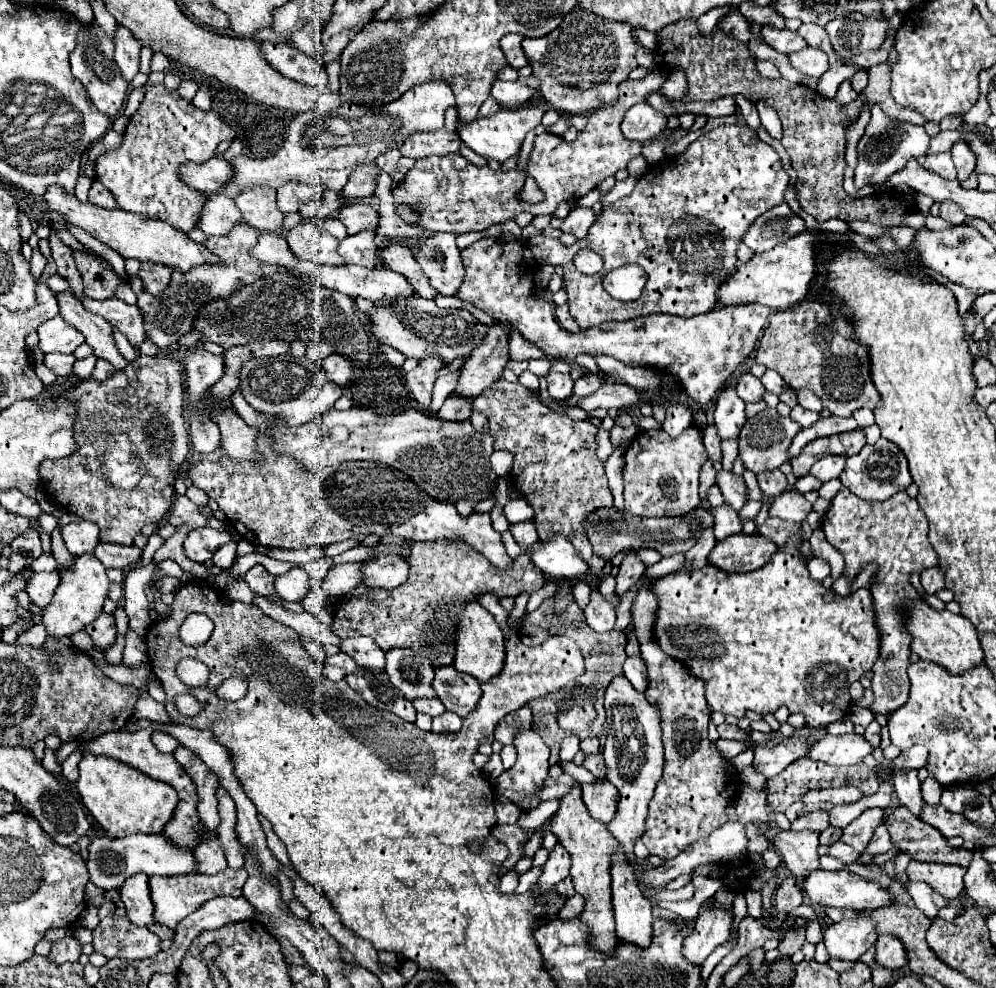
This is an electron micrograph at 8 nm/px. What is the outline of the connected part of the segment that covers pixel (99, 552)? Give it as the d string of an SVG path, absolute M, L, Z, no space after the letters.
M98 544L94 550L96 558L106 566L106 568L120 568L128 570L130 564L140 562L142 548L138 546L118 546L118 544Z

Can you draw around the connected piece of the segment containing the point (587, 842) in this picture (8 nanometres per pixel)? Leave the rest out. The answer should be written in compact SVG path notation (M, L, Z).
M572 788L566 796L560 798L560 808L550 820L550 830L556 834L556 838L572 856L570 876L574 880L576 892L582 894L586 900L580 918L590 926L590 942L594 944L594 948L602 948L610 952L610 948L614 948L614 942L616 942L614 910L610 906L610 852L618 842L606 828L606 824L594 820L588 814L580 798L580 788Z

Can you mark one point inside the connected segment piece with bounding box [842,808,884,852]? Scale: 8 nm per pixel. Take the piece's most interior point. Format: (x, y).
(858, 833)

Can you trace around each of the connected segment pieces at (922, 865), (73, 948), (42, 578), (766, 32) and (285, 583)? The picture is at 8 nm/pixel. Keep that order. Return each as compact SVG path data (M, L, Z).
M910 862L908 878L912 882L926 882L930 884L944 900L956 900L962 886L964 886L966 868L954 864L932 864L932 862Z
M64 936L62 940L52 942L52 950L48 954L50 962L64 964L64 962L76 962L82 954L82 946L74 936Z
M58 570L36 572L36 574L32 574L32 578L26 586L26 592L34 604L38 604L40 608L46 608L58 586L60 586Z
M762 26L762 40L772 46L774 50L782 52L782 54L790 54L794 50L802 50L806 46L806 42L798 36L798 32L792 30L778 30L774 26Z
M300 566L290 568L286 574L276 578L276 594L282 600L290 600L290 602L302 602L302 598L308 592L308 572Z

